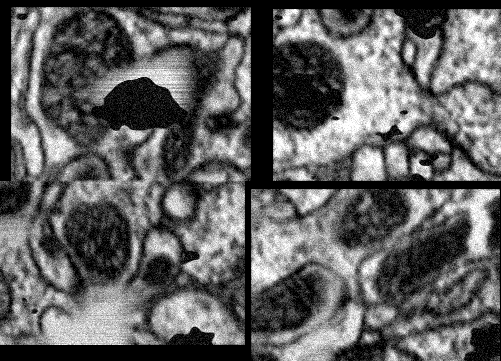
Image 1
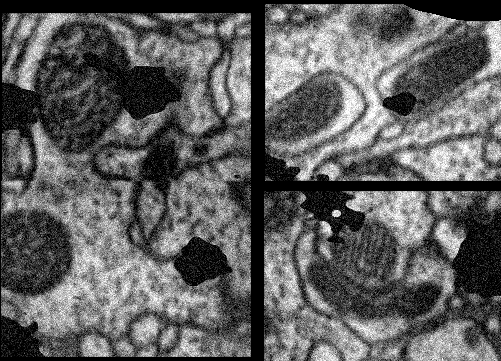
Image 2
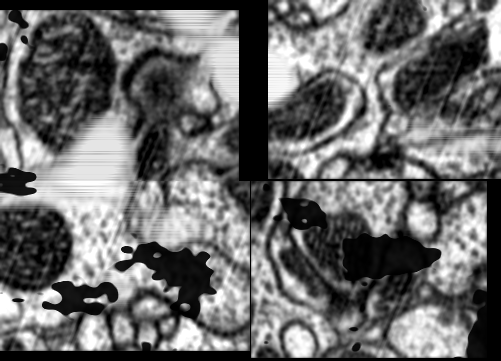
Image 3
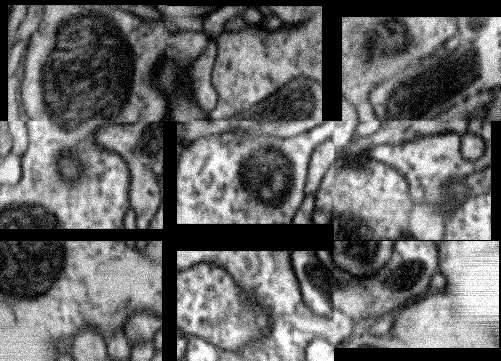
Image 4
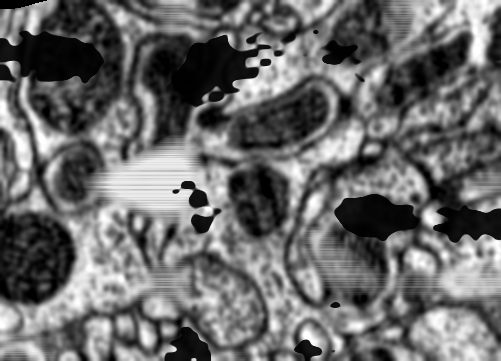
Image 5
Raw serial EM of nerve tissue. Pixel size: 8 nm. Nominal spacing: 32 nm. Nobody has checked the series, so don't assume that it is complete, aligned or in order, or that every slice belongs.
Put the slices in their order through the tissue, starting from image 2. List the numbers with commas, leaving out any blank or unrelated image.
2, 4, 3, 1, 5

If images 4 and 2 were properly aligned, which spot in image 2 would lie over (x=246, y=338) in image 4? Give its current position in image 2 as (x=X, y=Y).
(x=238, y=324)

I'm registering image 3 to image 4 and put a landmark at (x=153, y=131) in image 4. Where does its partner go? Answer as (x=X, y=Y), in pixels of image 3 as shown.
(x=146, y=153)

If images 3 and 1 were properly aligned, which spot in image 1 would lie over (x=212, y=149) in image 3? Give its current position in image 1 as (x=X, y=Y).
(x=234, y=145)

